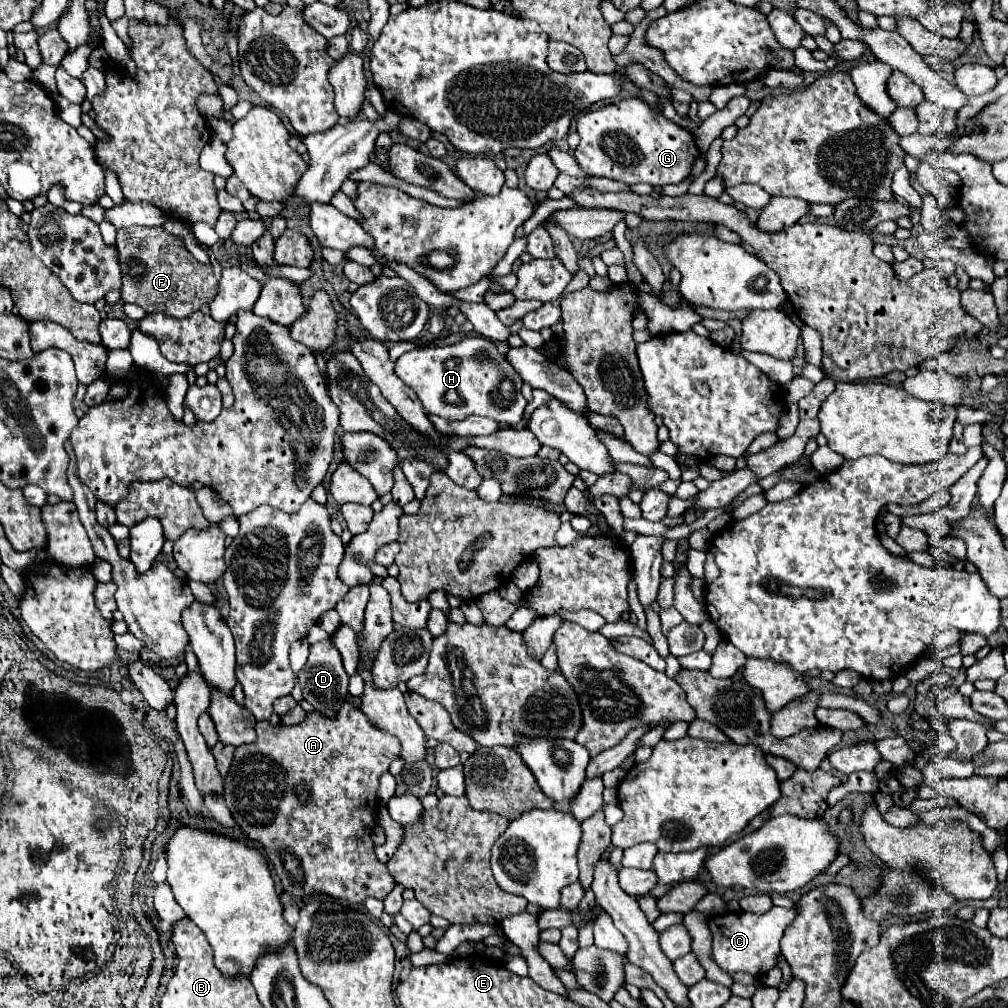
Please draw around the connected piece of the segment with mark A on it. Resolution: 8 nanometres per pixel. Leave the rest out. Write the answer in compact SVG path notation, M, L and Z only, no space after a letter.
M346 701L338 713L336 719L328 719L328 717L322 717L320 713L312 711L310 715L306 715L306 719L298 725L270 725L268 721L258 721L256 723L256 735L258 735L258 741L252 743L252 745L240 745L236 747L236 759L232 761L232 767L224 779L224 801L234 817L234 821L240 825L242 833L246 835L248 841L254 841L254 843L260 843L264 847L264 853L268 857L268 861L272 863L272 867L276 869L280 881L282 881L282 887L286 893L294 895L294 897L310 897L314 893L318 895L328 895L332 899L344 899L352 905L362 905L368 897L376 897L376 899L384 899L392 887L396 885L396 881L392 879L392 875L388 873L386 865L380 863L374 855L374 843L370 839L370 833L372 829L376 827L376 821L374 821L374 811L376 811L376 805L378 805L378 797L376 797L376 789L378 789L378 779L382 773L388 771L390 763L394 759L398 759L400 755L400 743L396 743L396 739L392 739L392 735L384 733L384 731L376 731L376 727L372 727L368 723L368 717L350 701Z

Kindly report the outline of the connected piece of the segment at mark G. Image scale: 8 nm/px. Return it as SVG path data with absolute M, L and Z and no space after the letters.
M622 99L620 103L582 115L578 119L578 135L580 145L574 157L580 169L588 175L608 177L628 185L648 183L664 187L668 183L680 183L700 155L692 133L668 121L664 115L654 113L640 99Z

